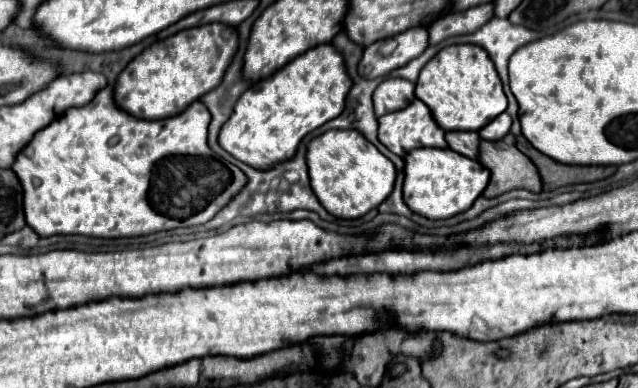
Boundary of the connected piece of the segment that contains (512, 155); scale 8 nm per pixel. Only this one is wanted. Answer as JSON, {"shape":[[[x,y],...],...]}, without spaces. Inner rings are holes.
{"shape":[[[482,141],[478,161],[490,169],[490,183],[484,189],[484,197],[488,199],[514,189],[528,189],[532,193],[540,193],[542,189],[536,165],[516,145]]]}

